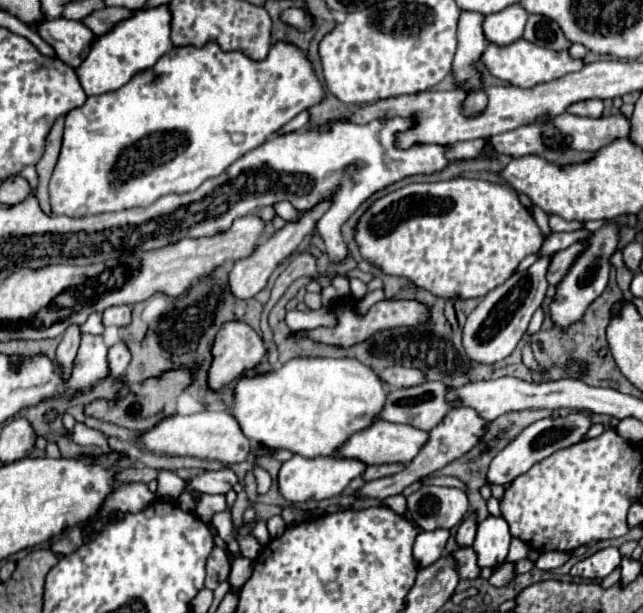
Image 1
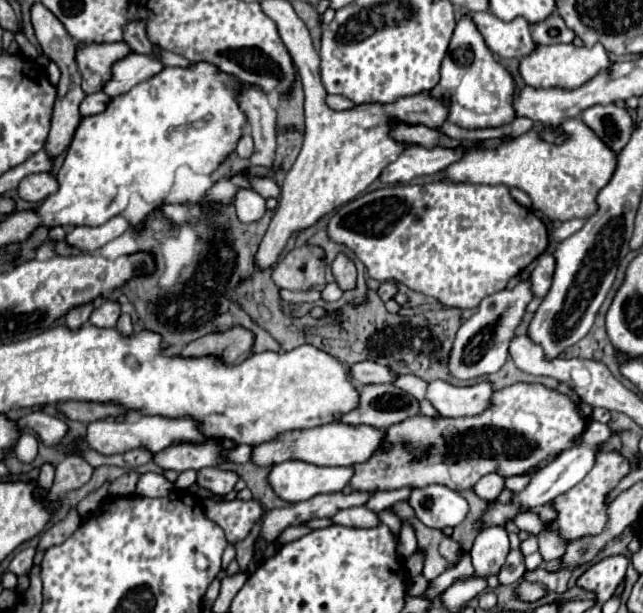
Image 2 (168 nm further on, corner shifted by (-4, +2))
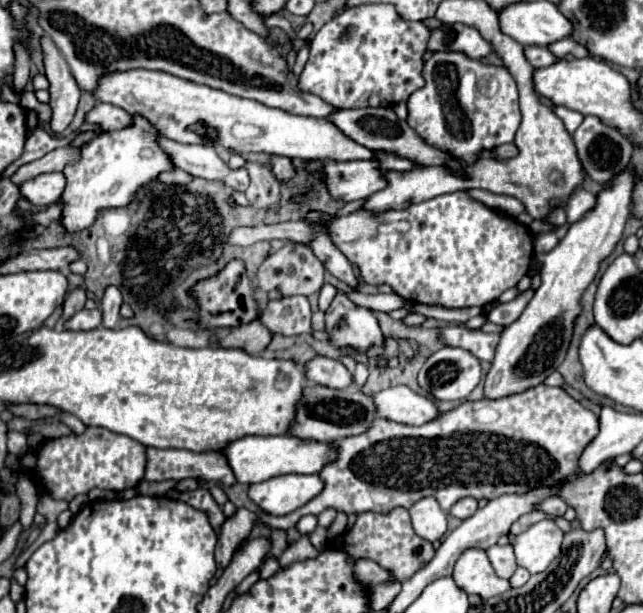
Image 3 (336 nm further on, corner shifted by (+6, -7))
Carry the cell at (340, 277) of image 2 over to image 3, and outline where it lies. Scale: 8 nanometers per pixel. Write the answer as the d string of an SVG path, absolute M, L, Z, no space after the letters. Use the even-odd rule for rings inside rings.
M337 294L325 312L325 332L329 344L339 350L353 348L365 352L371 346L385 346L385 334L381 332L375 314L355 306L345 294Z

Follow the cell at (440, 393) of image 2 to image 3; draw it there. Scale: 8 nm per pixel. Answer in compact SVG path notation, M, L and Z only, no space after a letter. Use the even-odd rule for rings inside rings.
M407 386L385 388L375 392L371 398L375 404L375 414L379 418L393 420L399 424L419 426L439 416L439 410L429 398L415 394Z

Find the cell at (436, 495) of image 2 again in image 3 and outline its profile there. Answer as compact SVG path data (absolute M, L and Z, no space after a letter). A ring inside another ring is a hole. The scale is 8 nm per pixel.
M421 498L409 508L413 530L429 540L435 542L447 532L447 512L437 506L435 498Z

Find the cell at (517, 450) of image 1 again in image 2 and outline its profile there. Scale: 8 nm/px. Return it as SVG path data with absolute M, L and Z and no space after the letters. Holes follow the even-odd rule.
M489 473L487 477L481 477L477 481L473 491L485 501L493 501L503 491L503 487L505 487L505 477L499 475L499 473Z

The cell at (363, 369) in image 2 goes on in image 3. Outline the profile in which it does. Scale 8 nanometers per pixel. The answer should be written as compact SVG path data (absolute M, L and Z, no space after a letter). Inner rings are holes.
M325 356L311 358L309 362L303 364L303 370L309 382L327 386L327 388L347 388L353 380L349 370L339 360L331 360Z

